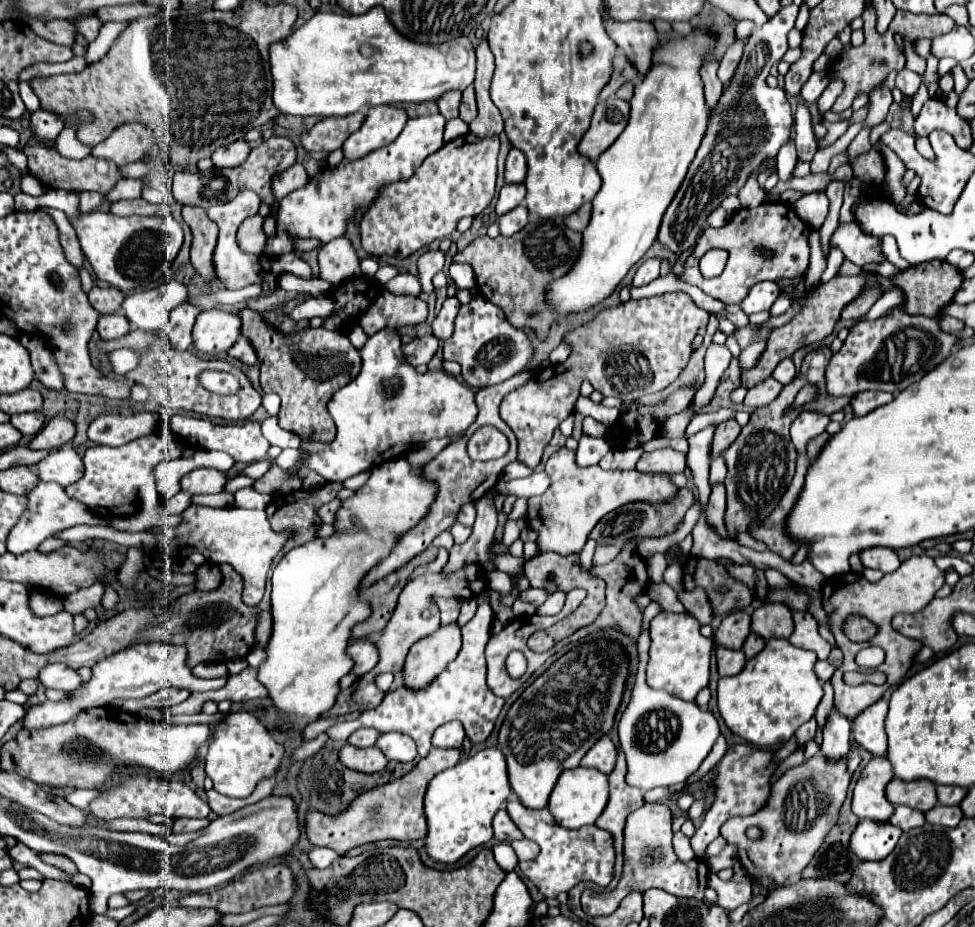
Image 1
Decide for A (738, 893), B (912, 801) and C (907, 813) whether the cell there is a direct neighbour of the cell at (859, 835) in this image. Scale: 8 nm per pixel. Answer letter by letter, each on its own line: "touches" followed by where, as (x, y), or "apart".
A: apart
B: apart
C: touches (895, 825)

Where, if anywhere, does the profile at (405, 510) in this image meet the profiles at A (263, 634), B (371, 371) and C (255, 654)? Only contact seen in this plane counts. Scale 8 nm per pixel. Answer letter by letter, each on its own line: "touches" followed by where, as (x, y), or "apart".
A: touches (271, 629)
B: touches (386, 461)
C: touches (265, 658)

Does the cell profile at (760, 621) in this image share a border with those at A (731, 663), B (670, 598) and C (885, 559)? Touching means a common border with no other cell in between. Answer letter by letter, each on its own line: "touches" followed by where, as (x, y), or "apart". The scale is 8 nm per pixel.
A: apart
B: apart
C: apart

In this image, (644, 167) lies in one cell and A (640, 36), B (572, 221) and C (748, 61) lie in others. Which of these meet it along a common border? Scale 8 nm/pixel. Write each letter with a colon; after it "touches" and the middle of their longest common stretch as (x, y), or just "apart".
A: touches (651, 61)
B: touches (589, 219)
C: touches (684, 176)

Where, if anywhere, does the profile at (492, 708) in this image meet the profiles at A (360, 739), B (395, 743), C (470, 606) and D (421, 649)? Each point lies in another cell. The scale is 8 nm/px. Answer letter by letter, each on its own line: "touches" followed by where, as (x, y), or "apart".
A: touches (360, 728)
B: touches (406, 735)
C: touches (474, 613)
D: touches (442, 670)

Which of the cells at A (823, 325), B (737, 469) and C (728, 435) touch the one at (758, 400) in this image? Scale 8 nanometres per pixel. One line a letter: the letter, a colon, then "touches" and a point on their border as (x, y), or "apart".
A: touches (758, 382)
B: touches (771, 401)
C: apart

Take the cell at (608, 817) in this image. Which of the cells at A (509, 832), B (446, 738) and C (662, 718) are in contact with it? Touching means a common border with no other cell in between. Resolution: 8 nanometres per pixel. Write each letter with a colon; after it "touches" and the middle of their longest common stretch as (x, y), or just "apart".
A: apart
B: apart
C: touches (626, 772)

